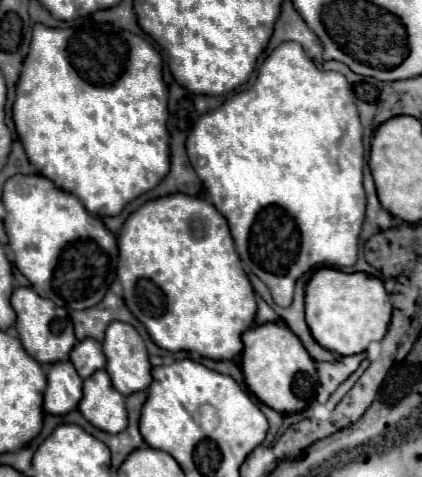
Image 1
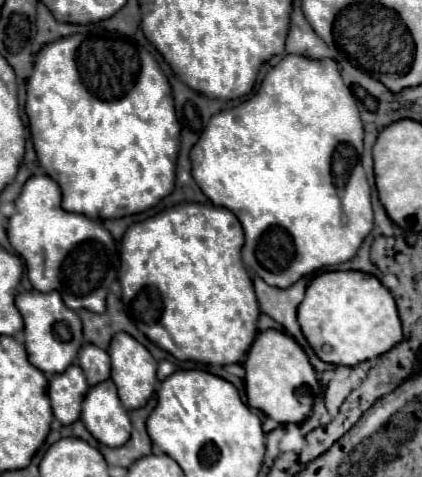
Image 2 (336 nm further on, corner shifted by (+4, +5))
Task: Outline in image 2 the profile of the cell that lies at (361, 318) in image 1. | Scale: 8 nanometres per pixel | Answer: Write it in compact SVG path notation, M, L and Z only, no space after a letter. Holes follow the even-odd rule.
M358 270L317 274L298 306L298 324L318 358L330 364L356 366L402 342L400 318L390 290L376 276Z

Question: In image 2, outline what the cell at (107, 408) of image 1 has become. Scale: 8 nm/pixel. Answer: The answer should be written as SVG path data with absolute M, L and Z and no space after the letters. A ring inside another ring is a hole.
M112 380L100 382L88 390L80 418L88 432L104 446L118 448L130 438L130 416L116 394Z

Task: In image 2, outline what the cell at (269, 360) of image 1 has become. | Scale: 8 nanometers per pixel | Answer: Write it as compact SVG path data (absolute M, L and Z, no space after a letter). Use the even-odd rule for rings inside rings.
M278 330L260 332L246 356L244 370L246 398L252 408L262 410L278 424L300 424L308 418L320 392L320 382L304 350L294 342L294 338L290 338L290 334Z

